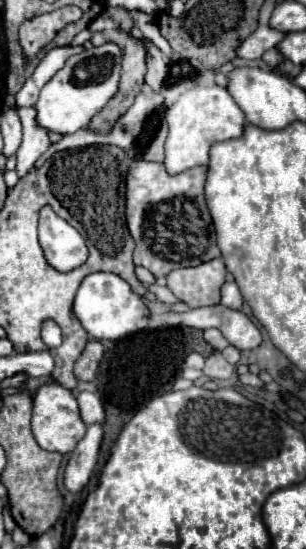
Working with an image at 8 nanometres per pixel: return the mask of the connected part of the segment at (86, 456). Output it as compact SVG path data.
M91 424L87 426L85 436L79 440L77 448L73 450L67 468L65 468L65 486L71 492L79 492L91 478L91 472L99 458L99 448L103 440L103 426Z

